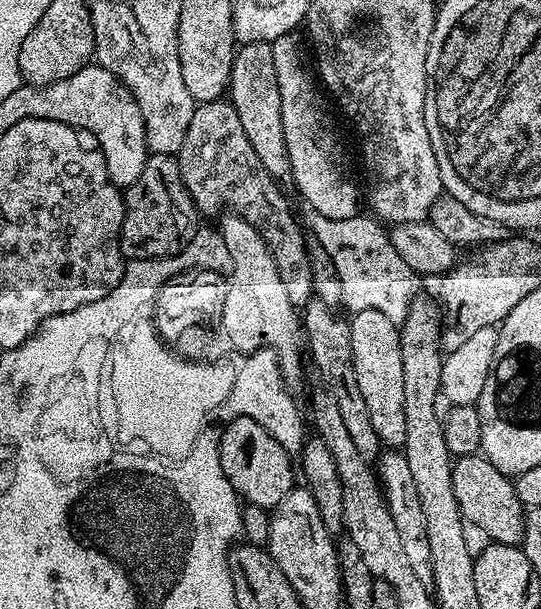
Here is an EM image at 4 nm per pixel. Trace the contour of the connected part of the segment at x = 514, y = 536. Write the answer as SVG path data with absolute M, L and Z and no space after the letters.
M474 454L459 456L451 464L451 486L455 490L455 502L461 518L470 529L478 528L494 544L520 545L525 539L523 505L517 485L505 476L486 456Z

